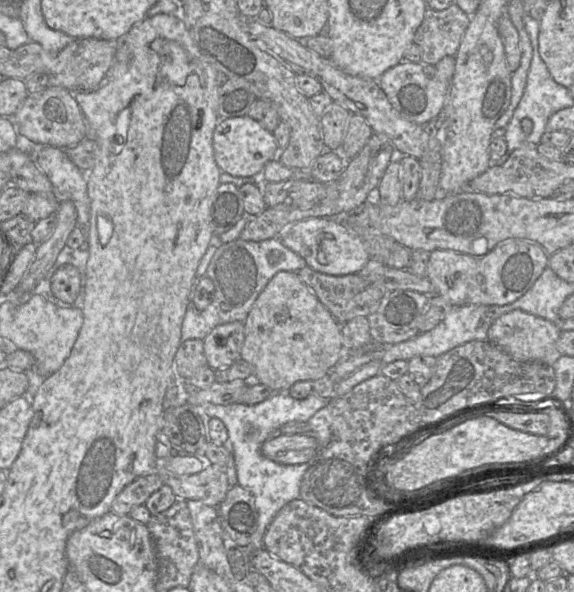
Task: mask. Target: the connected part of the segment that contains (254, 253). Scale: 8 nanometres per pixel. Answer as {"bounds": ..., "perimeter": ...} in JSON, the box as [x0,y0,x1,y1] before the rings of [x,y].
{"bounds":[181,237,307,342],"perimeter":[[[278,237],[260,242],[234,240],[218,243],[217,250],[205,276],[215,286],[215,296],[210,305],[199,310],[193,303],[196,288],[191,288],[188,305],[181,327],[181,342],[188,339],[204,339],[218,325],[234,321],[244,322],[259,294],[280,271],[297,272],[307,266],[304,258],[284,246]]]}

